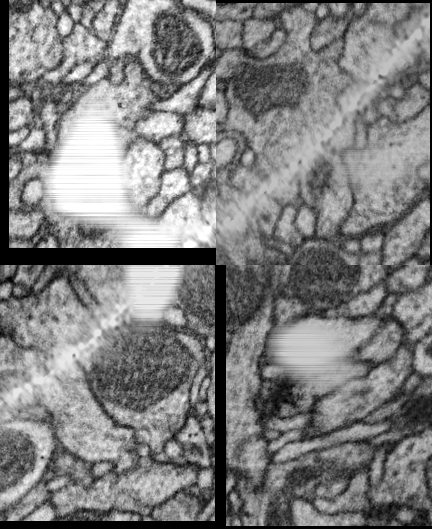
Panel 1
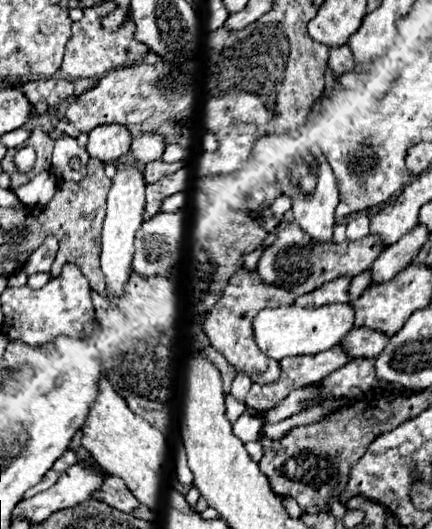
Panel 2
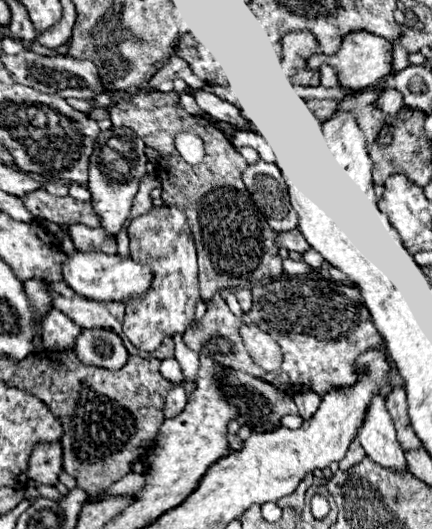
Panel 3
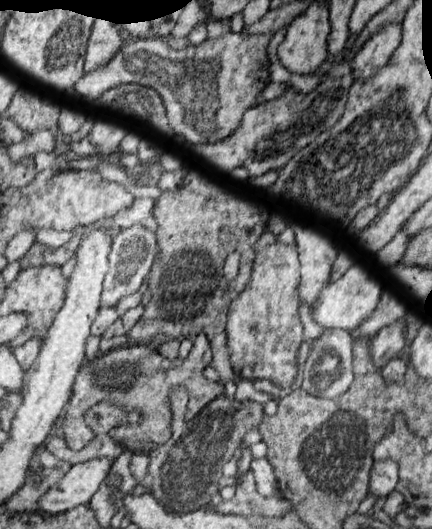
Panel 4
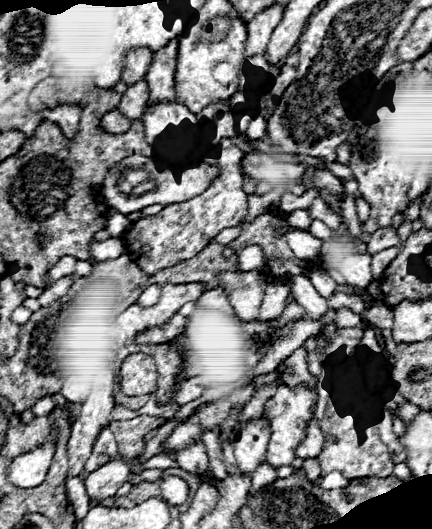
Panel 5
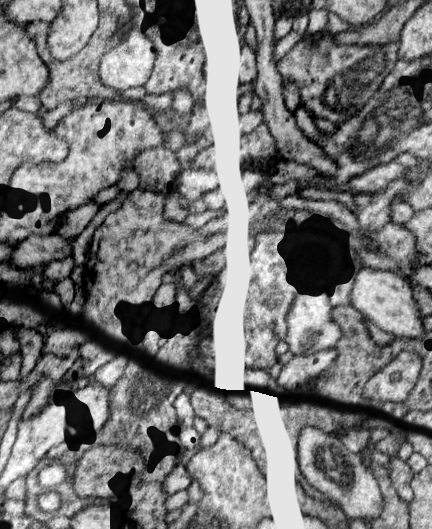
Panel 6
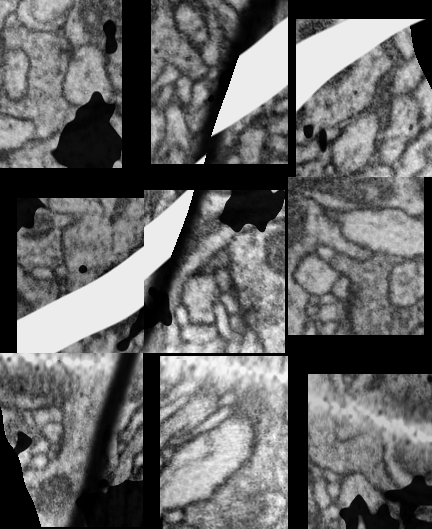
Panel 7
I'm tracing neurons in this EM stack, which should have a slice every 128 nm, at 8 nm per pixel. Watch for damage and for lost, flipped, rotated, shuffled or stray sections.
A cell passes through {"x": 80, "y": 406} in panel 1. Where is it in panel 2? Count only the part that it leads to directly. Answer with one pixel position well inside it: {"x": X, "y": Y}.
{"x": 126, "y": 446}

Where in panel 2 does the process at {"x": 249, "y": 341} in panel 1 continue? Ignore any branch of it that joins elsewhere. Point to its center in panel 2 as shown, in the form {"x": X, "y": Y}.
{"x": 231, "y": 481}

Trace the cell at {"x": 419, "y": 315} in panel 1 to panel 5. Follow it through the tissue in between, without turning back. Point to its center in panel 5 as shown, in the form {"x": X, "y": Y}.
{"x": 196, "y": 86}

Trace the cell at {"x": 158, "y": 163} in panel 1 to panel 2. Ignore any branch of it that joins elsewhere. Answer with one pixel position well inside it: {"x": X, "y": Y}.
{"x": 125, "y": 207}

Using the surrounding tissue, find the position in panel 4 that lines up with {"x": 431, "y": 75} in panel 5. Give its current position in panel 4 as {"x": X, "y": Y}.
{"x": 329, "y": 64}

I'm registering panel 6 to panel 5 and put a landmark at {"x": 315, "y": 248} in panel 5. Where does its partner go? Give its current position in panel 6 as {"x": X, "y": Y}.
{"x": 195, "y": 166}

